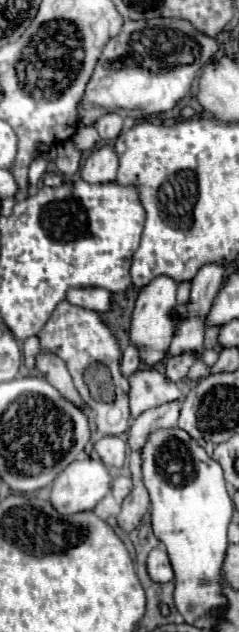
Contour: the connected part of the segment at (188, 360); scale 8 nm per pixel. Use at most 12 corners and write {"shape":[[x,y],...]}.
{"shape":[[192,354],[168,358],[168,380],[186,376],[196,358]]}

